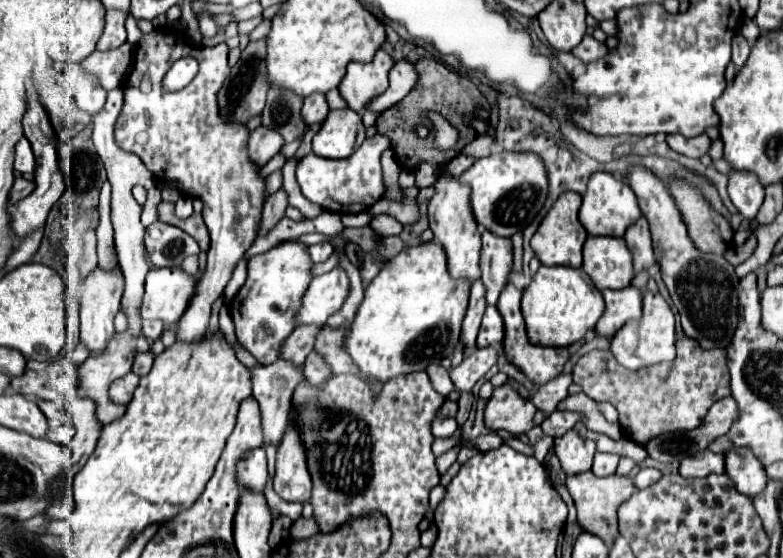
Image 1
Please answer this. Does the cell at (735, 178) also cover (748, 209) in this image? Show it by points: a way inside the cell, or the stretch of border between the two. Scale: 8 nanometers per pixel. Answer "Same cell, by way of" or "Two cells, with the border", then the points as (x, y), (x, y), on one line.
Same cell, by way of (747, 209)

